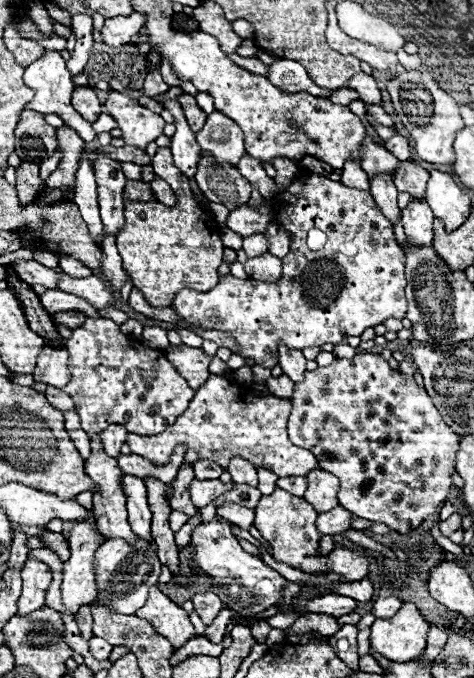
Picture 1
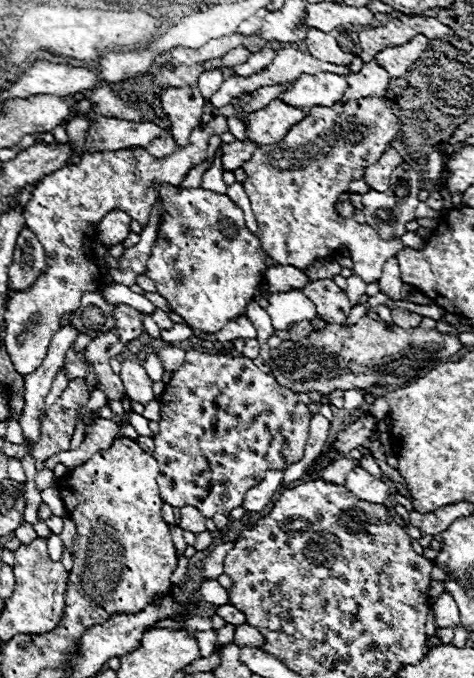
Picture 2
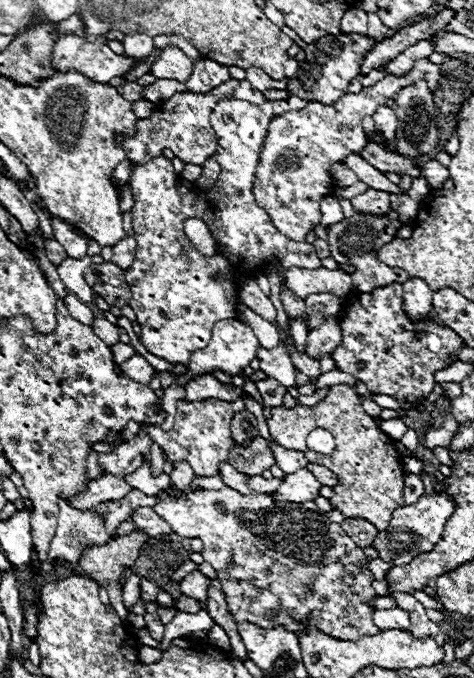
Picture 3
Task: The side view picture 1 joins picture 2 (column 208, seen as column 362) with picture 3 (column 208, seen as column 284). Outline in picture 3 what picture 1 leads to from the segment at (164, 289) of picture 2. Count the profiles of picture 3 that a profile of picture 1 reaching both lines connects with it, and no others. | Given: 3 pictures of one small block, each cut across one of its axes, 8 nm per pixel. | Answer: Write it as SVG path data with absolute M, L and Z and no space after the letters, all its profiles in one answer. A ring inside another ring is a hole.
M290 96L290 98L286 98L286 100L266 100L264 104L250 104L250 102L246 102L246 100L220 100L218 104L216 104L216 108L212 110L212 114L210 114L210 124L212 124L212 128L214 128L214 132L216 132L216 138L218 138L218 148L216 148L216 160L218 164L220 164L220 176L218 176L218 180L216 180L216 184L212 186L210 190L207 191L197 191L192 190L186 196L180 196L178 194L176 186L179 182L179 176L172 170L172 160L168 160L168 158L164 158L164 156L156 156L156 158L152 158L150 162L146 162L146 164L142 164L142 166L136 166L134 170L132 170L132 176L130 176L130 188L132 188L132 198L134 198L134 208L132 208L132 224L134 224L134 238L136 238L136 242L138 242L138 248L136 248L136 260L134 260L134 264L132 264L132 268L130 268L130 272L126 272L126 282L130 284L130 290L132 290L132 300L130 300L130 308L136 312L136 318L138 318L138 324L140 324L140 328L142 328L142 334L140 334L140 342L144 344L144 348L148 350L148 352L152 352L154 356L158 356L158 358L164 358L164 360L168 360L168 362L172 362L172 364L186 364L188 360L190 360L190 354L192 352L198 352L198 350L204 350L206 346L208 346L208 342L210 342L210 336L212 336L212 326L218 322L218 320L228 320L228 318L234 318L236 316L236 306L238 306L238 290L236 290L236 278L240 278L240 276L244 276L244 274L250 274L250 276L254 276L256 272L264 272L266 270L266 266L268 264L272 264L274 268L278 268L280 271L280 278L283 282L283 278L286 278L286 270L290 268L290 266L296 266L296 268L320 268L322 264L320 264L320 258L318 258L318 254L316 254L316 248L314 248L314 244L308 244L308 242L294 242L294 240L290 240L290 238L286 238L286 236L280 236L280 232L274 228L274 224L272 224L272 220L270 220L270 216L262 210L262 208L258 208L256 206L256 202L254 202L254 196L252 196L252 182L254 182L254 172L256 172L256 164L258 164L258 156L260 156L260 150L262 150L262 144L264 144L264 136L266 136L266 132L268 132L268 124L272 122L272 118L276 118L276 116L282 116L282 114L286 114L286 112L290 112L290 110L302 110L306 106L306 100L298 100L296 96ZM192 216L196 216L196 218L202 218L204 220L204 224L210 228L210 232L212 232L212 236L214 236L214 240L216 240L216 254L212 257L205 257L192 246L192 242L188 240L188 236L184 234L184 226L182 226L182 222L184 222L188 218L192 218Z

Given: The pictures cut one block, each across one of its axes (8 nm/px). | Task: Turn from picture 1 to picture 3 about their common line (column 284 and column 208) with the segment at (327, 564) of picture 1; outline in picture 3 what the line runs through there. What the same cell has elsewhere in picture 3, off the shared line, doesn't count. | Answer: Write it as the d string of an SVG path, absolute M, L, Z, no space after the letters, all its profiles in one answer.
M224 488L222 492L186 492L186 496L178 500L158 500L154 510L178 536L202 540L204 560L216 570L228 612L236 624L250 622L266 630L284 626L294 634L304 632L306 624L310 624L338 640L358 640L380 632L372 620L372 600L378 596L372 588L376 578L368 568L372 558L354 544L340 524L330 522L326 512L314 502L276 502L270 494L240 494L232 488Z

